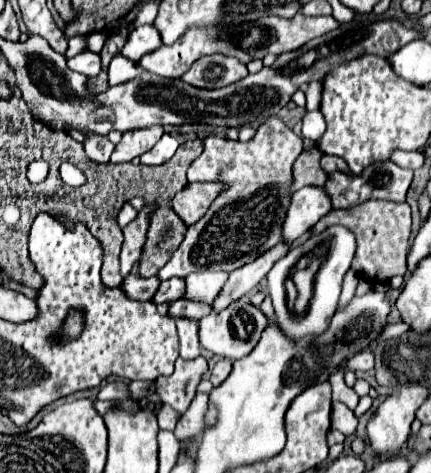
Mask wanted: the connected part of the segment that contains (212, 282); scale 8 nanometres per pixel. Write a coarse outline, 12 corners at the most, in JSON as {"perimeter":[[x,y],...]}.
{"perimeter":[[195,272],[185,278],[185,298],[211,304],[225,272]]}

